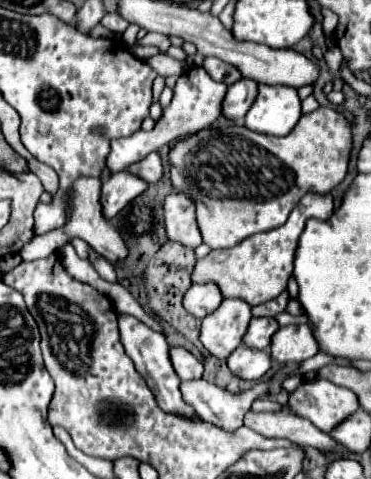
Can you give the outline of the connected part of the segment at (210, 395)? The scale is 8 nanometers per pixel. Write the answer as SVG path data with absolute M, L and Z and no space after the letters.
M203 379L181 381L183 399L201 415L201 419L221 427L223 431L237 431L237 427L243 425L245 411L265 391L267 383L259 383L249 391L231 395L229 391Z

